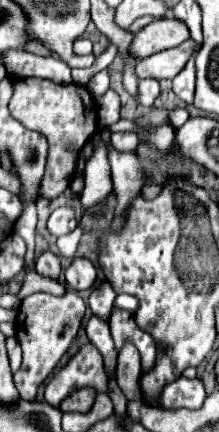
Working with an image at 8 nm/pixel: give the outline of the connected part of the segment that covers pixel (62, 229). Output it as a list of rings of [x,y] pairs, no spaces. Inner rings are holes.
[[[58,208],[58,210],[54,210],[52,216],[50,216],[50,220],[48,220],[48,230],[54,236],[70,234],[76,226],[78,226],[78,222],[76,222],[74,212],[70,208]]]

